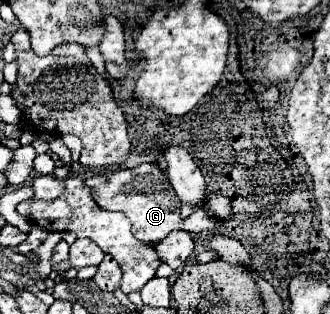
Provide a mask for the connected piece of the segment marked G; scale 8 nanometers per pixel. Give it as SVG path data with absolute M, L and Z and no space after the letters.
M142 164L130 170L116 170L98 174L86 180L86 184L94 190L94 198L100 208L108 208L109 211L120 211L126 214L132 224L133 235L140 242L158 242L164 240L172 230L186 230L190 234L198 234L202 230L212 230L216 226L216 220L206 216L204 210L196 210L190 218L180 218L180 200L170 190L168 176L156 166L156 164Z

